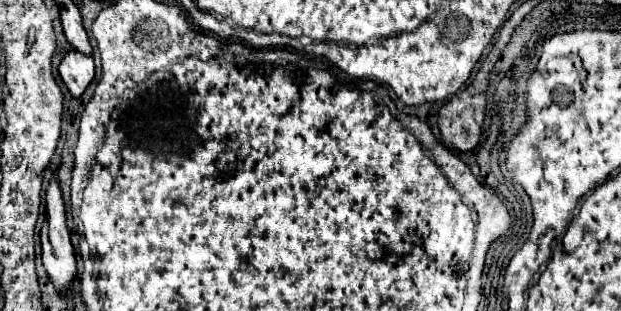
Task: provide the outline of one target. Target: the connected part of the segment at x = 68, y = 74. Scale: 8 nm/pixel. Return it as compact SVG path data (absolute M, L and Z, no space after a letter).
M71 50L61 66L59 66L59 74L63 78L63 82L67 84L69 92L73 94L73 98L79 98L87 86L91 84L91 80L95 78L95 66L93 66L93 58L85 56L77 50Z

